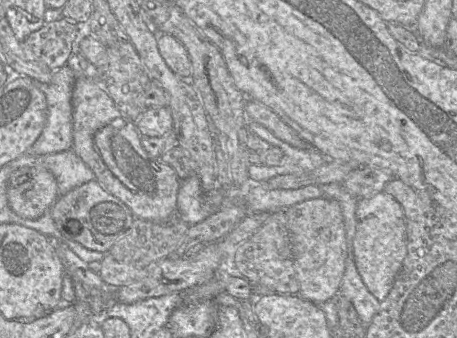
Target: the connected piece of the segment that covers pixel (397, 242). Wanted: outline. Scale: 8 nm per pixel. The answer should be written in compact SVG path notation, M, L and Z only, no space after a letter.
M384 190L369 197L359 198L354 258L363 282L378 301L384 301L388 296L406 256L406 218L400 203Z

